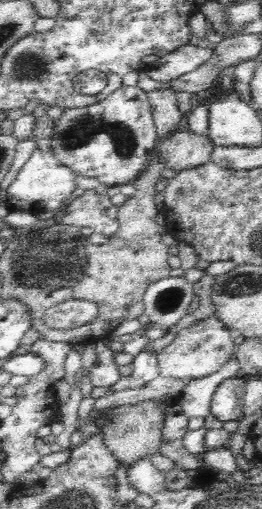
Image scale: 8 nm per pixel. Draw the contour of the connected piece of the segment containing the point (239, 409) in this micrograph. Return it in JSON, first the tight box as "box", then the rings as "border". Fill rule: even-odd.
{"box":[210,378,245,422],"border":[[[228,378],[220,382],[212,396],[210,415],[222,422],[243,417],[245,387],[243,378]]]}

